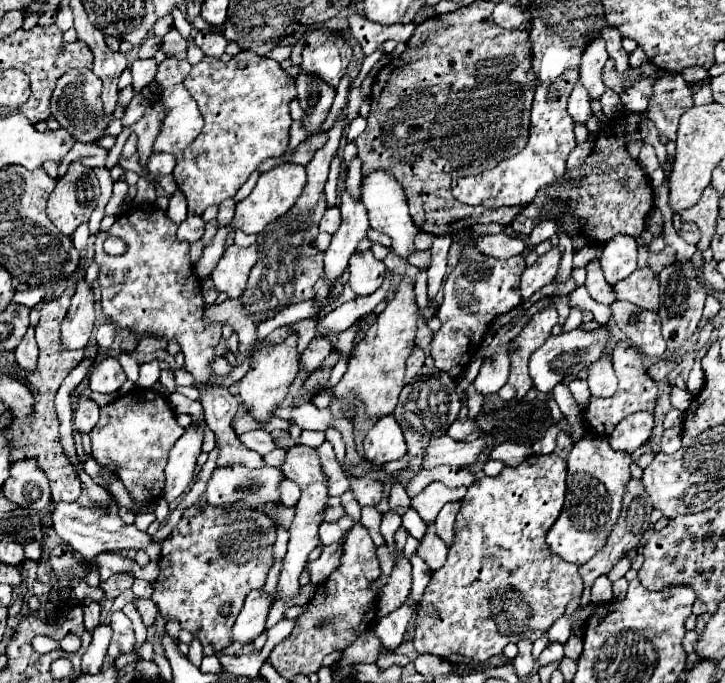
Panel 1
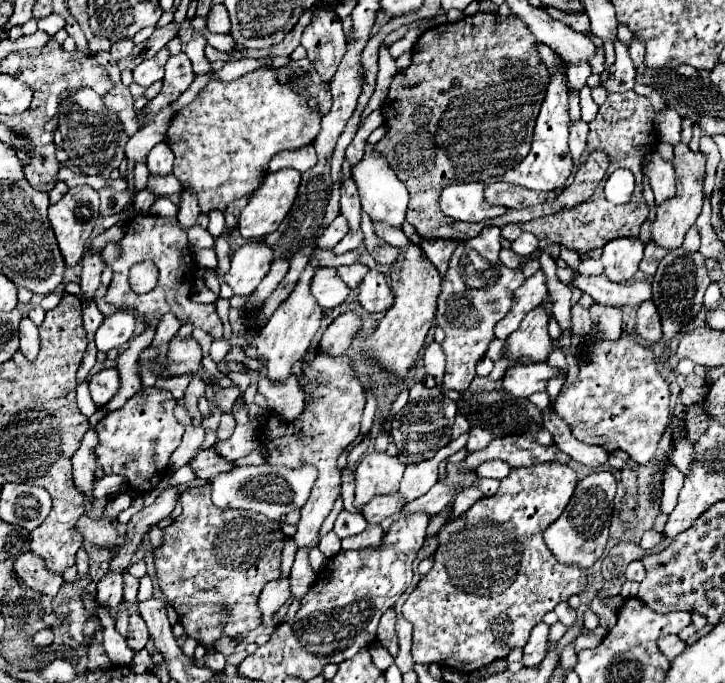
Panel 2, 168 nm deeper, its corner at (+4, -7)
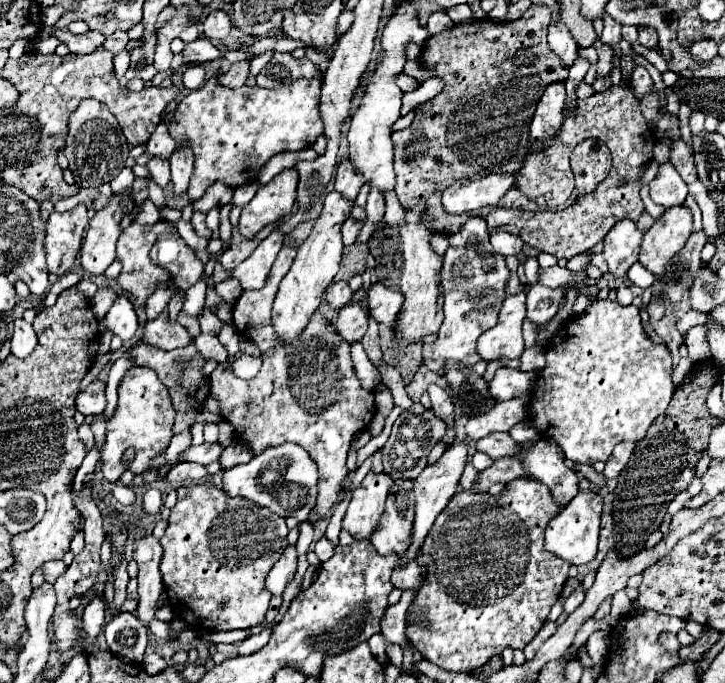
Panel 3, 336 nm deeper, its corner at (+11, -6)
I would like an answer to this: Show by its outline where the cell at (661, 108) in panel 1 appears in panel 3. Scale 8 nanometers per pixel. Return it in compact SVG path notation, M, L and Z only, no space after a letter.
M635 63L633 73L631 73L631 89L633 89L633 93L639 97L641 93L647 93L651 89L651 85L653 85L653 79L647 73L647 69L643 65Z

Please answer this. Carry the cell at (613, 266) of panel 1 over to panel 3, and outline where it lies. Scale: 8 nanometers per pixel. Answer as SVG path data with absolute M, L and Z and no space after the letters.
M621 219L611 227L605 237L603 257L609 265L609 273L615 277L623 277L629 267L639 259L639 247L643 241L643 231L637 229L635 221Z

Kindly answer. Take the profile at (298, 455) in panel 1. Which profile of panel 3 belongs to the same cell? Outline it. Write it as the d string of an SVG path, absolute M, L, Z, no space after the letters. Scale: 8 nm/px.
M285 245L273 263L273 269L269 273L265 287L259 291L243 291L243 295L237 299L235 309L233 309L233 319L235 319L237 329L245 329L247 337L253 339L255 345L263 353L261 371L257 373L257 377L245 381L233 373L229 363L217 365L217 369L211 373L211 397L219 401L221 419L231 423L235 435L241 437L243 441L247 441L255 455L265 451L267 447L281 445L285 441L293 441L293 443L305 447L309 451L309 455L313 455L313 461L319 465L319 499L317 499L317 507L313 507L311 515L325 517L333 509L333 505L339 501L339 485L349 475L349 471L345 467L349 445L351 445L353 437L359 431L363 431L375 415L375 391L361 387L361 381L357 379L357 373L351 363L349 343L343 337L339 337L335 325L331 321L327 321L319 311L315 311L315 315L309 319L309 325L295 339L281 341L275 335L273 325L271 325L271 307L273 307L273 299L277 295L279 283L285 277L285 273L289 271L289 267L295 259L295 253L297 253L295 247Z

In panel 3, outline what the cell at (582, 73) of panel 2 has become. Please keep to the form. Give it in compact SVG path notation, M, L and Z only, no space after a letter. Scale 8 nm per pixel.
M557 15L551 23L549 23L549 45L553 47L555 55L561 57L561 61L571 67L577 55L577 43L571 37L569 29L565 27L565 23L561 21L561 15Z

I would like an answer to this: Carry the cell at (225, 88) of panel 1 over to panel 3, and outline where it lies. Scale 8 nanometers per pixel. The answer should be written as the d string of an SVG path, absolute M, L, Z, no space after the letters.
M311 77L295 79L275 89L261 89L257 85L227 89L217 79L207 79L207 85L185 95L175 109L175 123L169 123L169 133L177 143L189 141L195 153L195 169L187 189L189 199L201 199L215 181L241 187L245 181L255 181L261 167L273 155L311 147L323 133L319 115L321 83L323 79Z

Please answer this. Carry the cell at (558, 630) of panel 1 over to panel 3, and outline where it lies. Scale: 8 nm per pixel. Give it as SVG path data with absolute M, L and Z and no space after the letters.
M579 585L567 599L565 599L565 613L573 613L585 599L585 589L583 585Z

